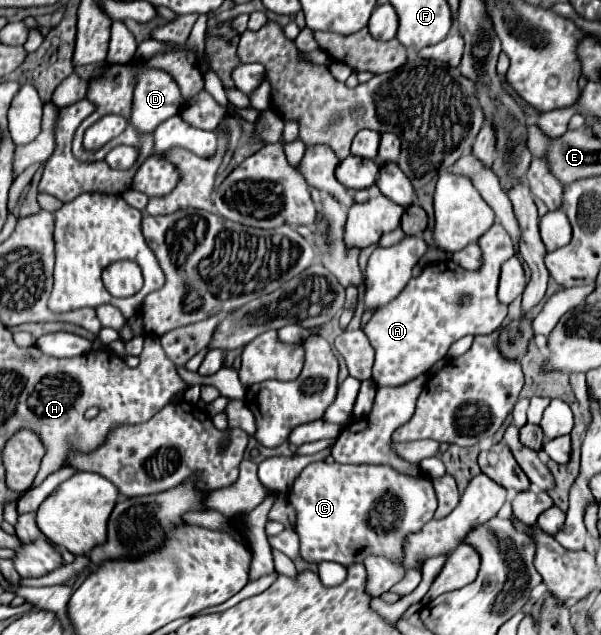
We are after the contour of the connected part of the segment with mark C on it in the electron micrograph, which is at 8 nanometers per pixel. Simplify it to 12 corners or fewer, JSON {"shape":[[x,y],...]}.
{"shape":[[307,465],[287,499],[301,559],[399,563],[437,507],[427,475]]}

